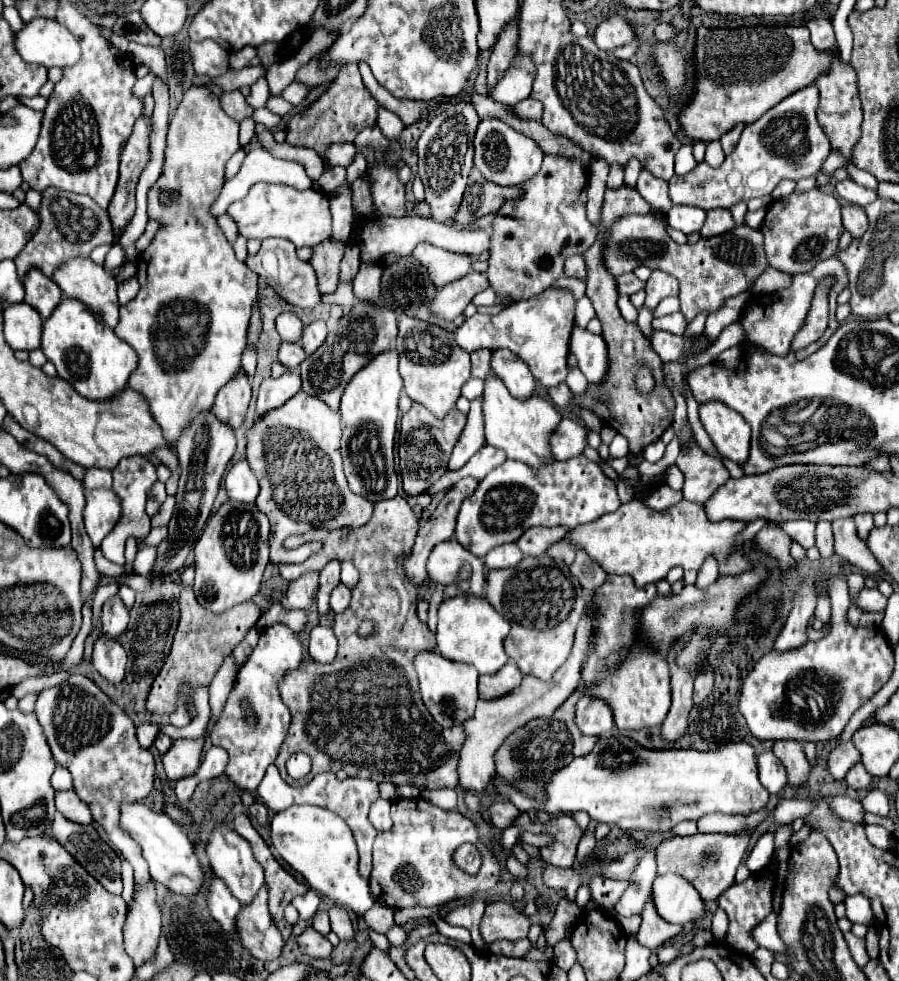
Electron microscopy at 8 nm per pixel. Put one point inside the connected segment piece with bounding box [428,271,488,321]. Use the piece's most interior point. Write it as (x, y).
(450, 301)

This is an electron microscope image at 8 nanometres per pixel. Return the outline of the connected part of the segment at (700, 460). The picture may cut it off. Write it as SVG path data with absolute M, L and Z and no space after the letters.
M696 441L690 445L688 451L680 453L678 469L686 475L684 489L682 489L684 499L700 505L710 497L710 491L714 491L716 487L720 487L730 479L726 467L716 457L708 457L696 445Z

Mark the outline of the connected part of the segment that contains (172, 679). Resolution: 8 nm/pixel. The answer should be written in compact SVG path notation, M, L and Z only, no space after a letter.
M186 585L182 587L178 605L180 605L180 621L178 621L178 629L174 635L172 651L170 651L162 671L154 679L152 691L146 701L146 709L150 713L158 713L158 715L168 715L170 711L174 711L174 705L178 701L178 685L180 683L188 681L192 689L196 685L210 683L212 677L216 675L216 671L220 669L222 661L232 653L232 649L242 641L242 637L246 637L246 633L252 627L256 627L256 623L262 615L262 611L258 609L258 605L254 601L236 605L234 609L230 609L222 615L210 613L198 605L192 589Z

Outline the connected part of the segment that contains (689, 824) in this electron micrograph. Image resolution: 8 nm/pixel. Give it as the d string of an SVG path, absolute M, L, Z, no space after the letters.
M682 821L678 823L674 829L670 829L670 833L666 835L666 839L670 837L686 837L686 835L696 835L696 823L694 821Z

